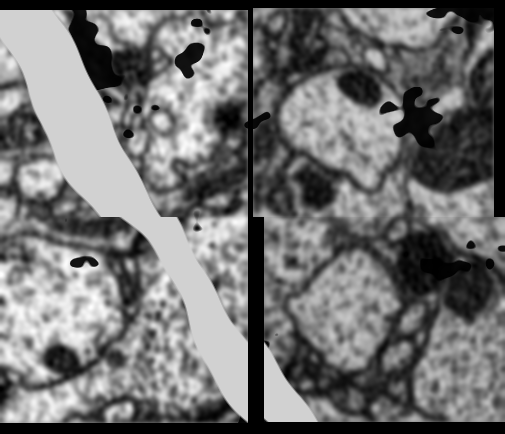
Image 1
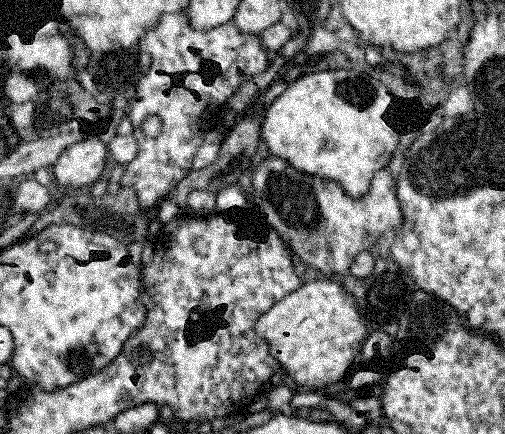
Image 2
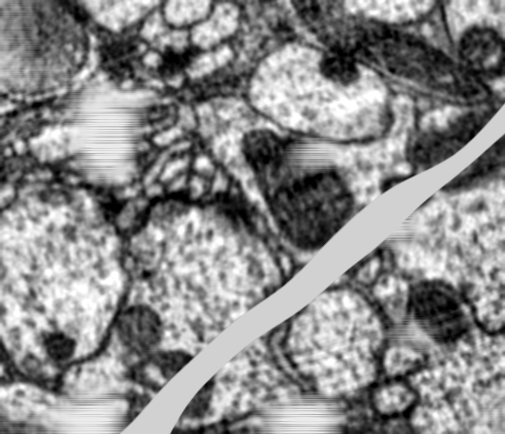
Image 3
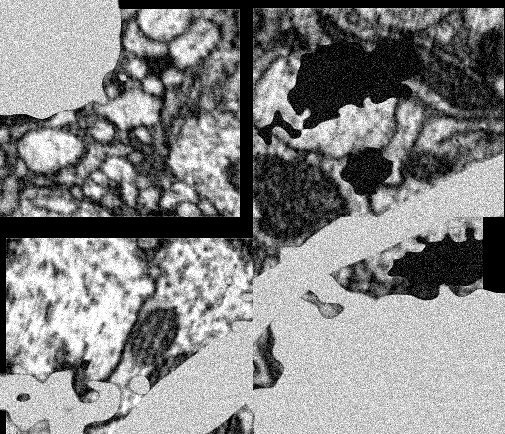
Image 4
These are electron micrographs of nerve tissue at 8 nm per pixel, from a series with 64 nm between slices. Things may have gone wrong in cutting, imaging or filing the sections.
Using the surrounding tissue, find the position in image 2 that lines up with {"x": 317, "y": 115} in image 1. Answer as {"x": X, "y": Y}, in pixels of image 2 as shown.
{"x": 302, "y": 124}

